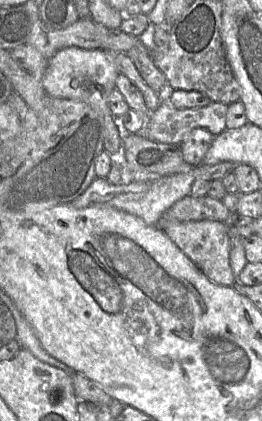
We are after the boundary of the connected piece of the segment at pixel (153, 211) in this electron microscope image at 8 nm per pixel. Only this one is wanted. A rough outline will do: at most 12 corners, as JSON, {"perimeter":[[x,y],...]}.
{"perimeter":[[195,167],[118,185],[95,177],[70,204],[101,203],[156,225],[190,195]]}

